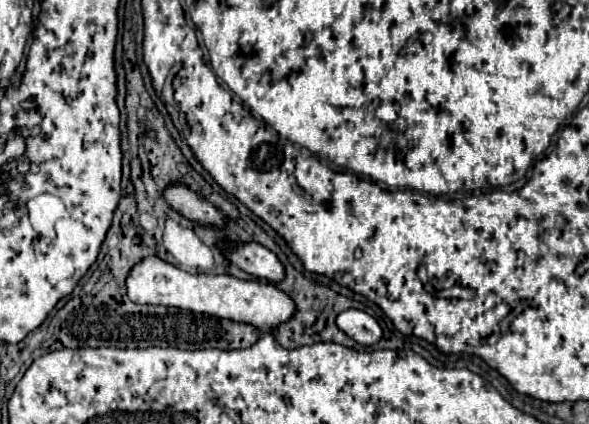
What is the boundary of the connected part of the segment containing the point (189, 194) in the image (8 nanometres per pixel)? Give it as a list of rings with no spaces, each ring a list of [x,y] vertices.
[[[173,185],[165,189],[165,199],[173,209],[177,209],[181,215],[187,219],[193,219],[201,225],[221,225],[223,223],[223,213],[217,211],[213,205],[203,201],[199,195],[195,195],[187,185]]]

